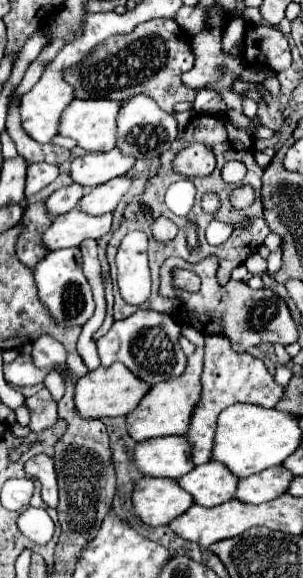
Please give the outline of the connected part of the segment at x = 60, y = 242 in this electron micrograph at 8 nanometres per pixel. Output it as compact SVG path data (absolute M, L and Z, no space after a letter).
M73 209L65 215L55 217L47 233L43 235L43 243L55 251L65 247L77 247L85 239L99 239L111 231L113 213L105 213L99 217L91 217L81 209Z

